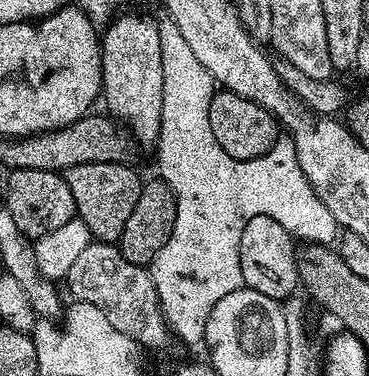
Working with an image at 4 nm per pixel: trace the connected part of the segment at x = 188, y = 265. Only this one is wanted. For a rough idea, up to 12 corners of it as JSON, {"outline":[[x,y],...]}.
{"outline":[[159,24],[163,172],[177,202],[149,271],[170,331],[204,339],[241,286],[249,218],[336,227],[283,134],[234,160],[215,79]]}

